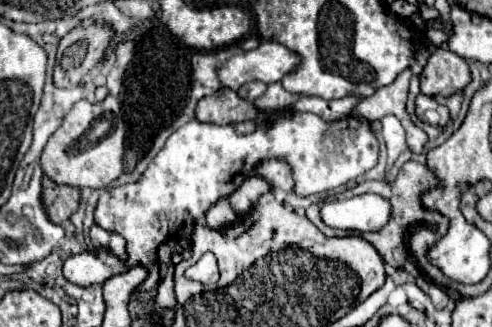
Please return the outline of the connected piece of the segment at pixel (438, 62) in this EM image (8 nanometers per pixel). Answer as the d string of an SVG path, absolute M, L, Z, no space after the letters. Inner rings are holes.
M436 48L430 54L422 74L426 96L450 96L464 90L470 82L470 70L466 60L450 52L448 48Z

